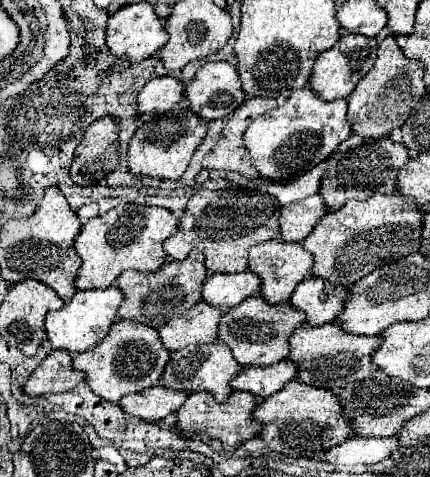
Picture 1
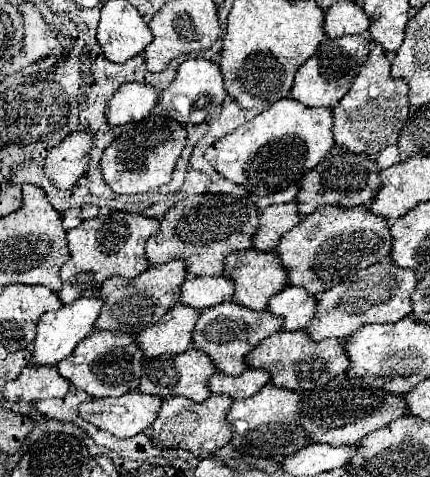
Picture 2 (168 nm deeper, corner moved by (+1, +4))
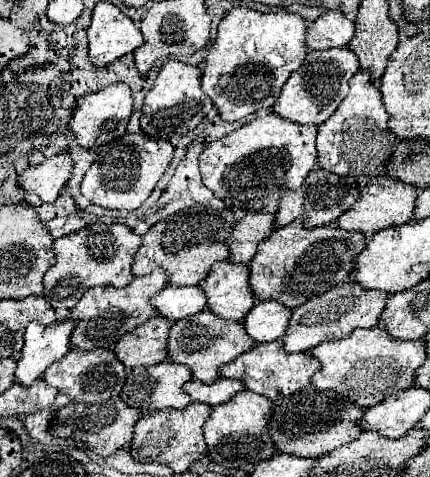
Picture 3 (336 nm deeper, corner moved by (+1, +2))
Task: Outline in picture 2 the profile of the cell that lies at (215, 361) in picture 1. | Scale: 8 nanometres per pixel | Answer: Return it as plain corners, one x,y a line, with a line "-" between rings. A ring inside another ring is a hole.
188,349
178,355
162,355
156,359
148,359
144,365
144,375
140,379
138,391
144,395
158,395
162,399
182,395
194,403
202,403
210,397
210,391
206,387
206,381
216,373
214,363
210,361
208,355
196,349

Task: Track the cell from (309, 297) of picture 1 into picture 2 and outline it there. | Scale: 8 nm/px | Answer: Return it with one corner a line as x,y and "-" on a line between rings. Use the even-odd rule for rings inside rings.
286,287
268,301
266,307
272,315
282,319
284,331
300,331
314,317
314,297
308,295
302,287

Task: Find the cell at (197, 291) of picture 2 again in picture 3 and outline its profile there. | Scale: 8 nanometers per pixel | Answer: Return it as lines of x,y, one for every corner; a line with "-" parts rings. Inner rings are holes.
164,287
158,295
154,295
152,305
160,315
170,321
178,321
182,317
190,317
208,307
208,295
200,287

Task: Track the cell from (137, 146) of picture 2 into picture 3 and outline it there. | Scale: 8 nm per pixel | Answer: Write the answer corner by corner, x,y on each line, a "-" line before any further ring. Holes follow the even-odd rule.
144,131
124,133
122,137
98,149
96,161
86,171
80,189
94,205
134,211
150,197
156,183
168,169
172,155
174,155
174,147
166,139
152,139

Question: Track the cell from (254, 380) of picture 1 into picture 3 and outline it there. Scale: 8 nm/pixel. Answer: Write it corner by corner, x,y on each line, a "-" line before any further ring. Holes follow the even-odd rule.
218,379
214,383
200,383
200,381
186,383
186,393
190,393
194,401
208,403
212,407
230,401
240,391
244,391
244,385
242,381
234,381
234,379

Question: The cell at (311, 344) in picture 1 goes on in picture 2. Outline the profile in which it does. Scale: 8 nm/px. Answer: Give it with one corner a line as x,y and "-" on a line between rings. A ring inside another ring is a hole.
278,331
264,339
258,347
254,347
244,363
250,369
264,369
270,373
270,383
274,387
290,389
290,391
308,391
312,387
324,385
326,381
342,375
348,367
348,357
344,355
344,341
324,339
314,343
302,331

